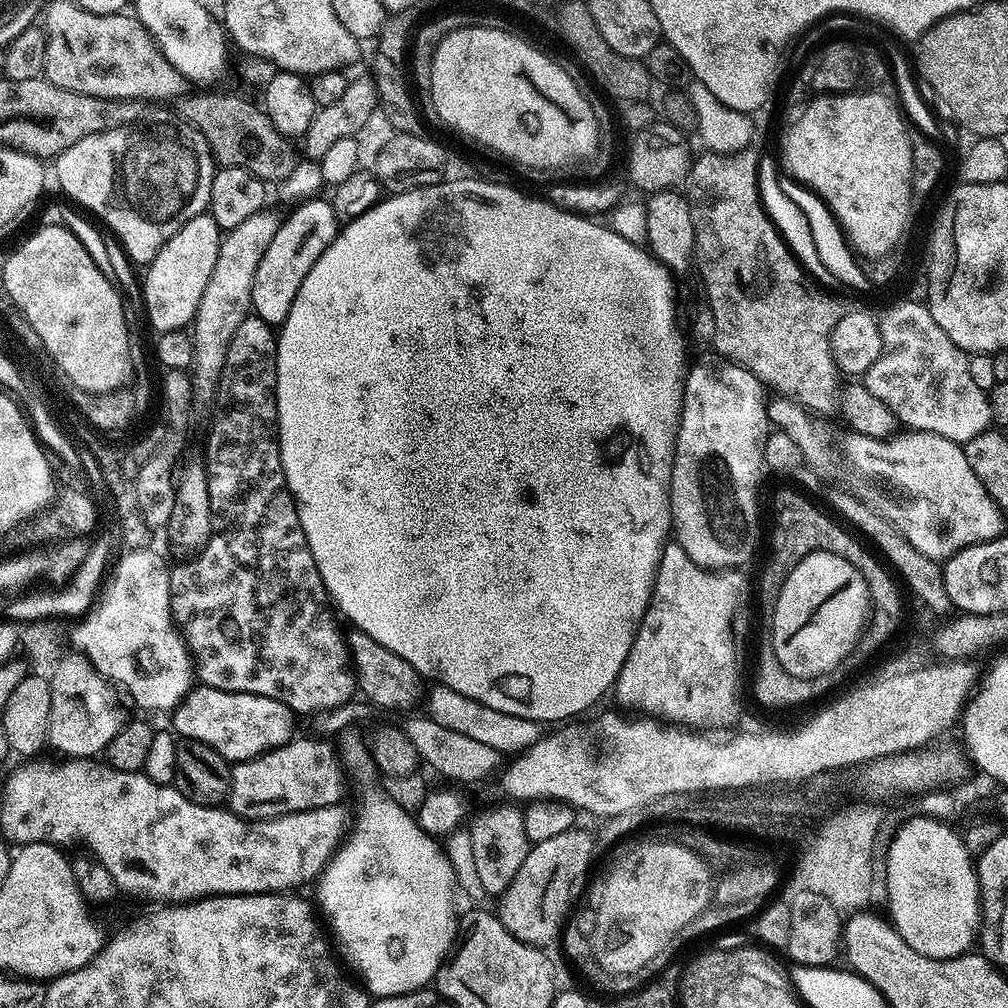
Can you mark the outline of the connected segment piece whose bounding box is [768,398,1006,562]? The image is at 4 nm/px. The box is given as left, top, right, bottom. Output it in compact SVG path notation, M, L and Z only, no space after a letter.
M791 398L773 399L768 406L768 419L779 431L794 438L798 450L802 450L805 465L809 469L812 467L814 475L832 484L840 483L850 495L857 496L865 504L865 509L888 520L914 546L914 550L927 558L943 562L963 548L1005 535L1005 514L970 468L963 447L950 438L915 430L900 430L885 440L851 430L844 430L840 436L838 425L831 424L823 415L813 414Z

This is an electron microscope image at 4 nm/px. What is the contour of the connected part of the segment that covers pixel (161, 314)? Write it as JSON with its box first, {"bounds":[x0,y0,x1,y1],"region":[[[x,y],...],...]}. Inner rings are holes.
{"bounds":[142,214,222,333],"region":[[[211,214],[195,216],[158,250],[158,254],[147,265],[142,276],[142,301],[144,312],[150,323],[156,327],[157,333],[187,329],[196,317],[198,302],[206,291],[206,282],[210,282],[210,274],[214,270],[214,262],[218,262],[218,250],[222,239],[222,229],[214,222]]]}

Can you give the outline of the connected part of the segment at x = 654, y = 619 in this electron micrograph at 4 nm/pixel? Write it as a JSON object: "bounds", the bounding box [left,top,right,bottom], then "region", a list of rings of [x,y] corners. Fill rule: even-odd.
{"bounds":[614,544,744,730],"region":[[[665,544],[658,562],[656,584],[652,587],[648,609],[614,685],[614,697],[621,704],[621,709],[633,708],[636,711],[633,713],[659,718],[669,725],[683,726],[688,730],[724,728],[735,722],[736,687],[740,684],[740,672],[736,669],[732,619],[736,616],[736,603],[740,600],[740,587],[744,584],[740,574],[736,570],[703,568],[692,561],[690,554],[686,554],[680,544]]]}

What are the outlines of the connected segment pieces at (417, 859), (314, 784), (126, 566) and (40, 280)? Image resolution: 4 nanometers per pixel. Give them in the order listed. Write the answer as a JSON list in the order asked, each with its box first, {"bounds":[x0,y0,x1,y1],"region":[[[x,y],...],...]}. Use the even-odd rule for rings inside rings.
[{"bounds":[316,806,458,999],"region":[[[406,806],[401,808],[400,812],[396,812],[396,824],[392,824],[392,816],[388,816],[388,812],[384,812],[384,824],[380,824],[380,828],[396,828],[396,836],[388,836],[388,832],[384,832],[384,836],[368,836],[368,844],[364,844],[364,840],[360,840],[360,836],[356,836],[356,840],[352,840],[348,836],[343,839],[343,842],[338,846],[325,868],[322,869],[317,877],[316,886],[318,888],[316,896],[318,902],[316,901],[316,904],[318,908],[319,906],[321,908],[319,908],[319,911],[323,921],[325,918],[329,928],[332,930],[332,932],[330,931],[332,942],[341,961],[346,966],[348,964],[365,979],[362,979],[363,987],[373,997],[384,999],[386,997],[404,996],[406,993],[421,991],[435,979],[437,970],[455,943],[458,934],[458,911],[456,912],[454,908],[456,887],[453,866],[443,845],[435,837],[424,831],[419,821],[413,815],[411,817],[411,813]]]},{"bounds":[227,738,346,820],"region":[[[293,738],[260,756],[233,763],[227,807],[246,820],[271,820],[273,816],[340,804],[346,780],[337,749],[324,740],[300,739]]]},{"bounds":[70,548,194,713],"region":[[[140,548],[137,552],[128,552],[124,557],[115,561],[114,567],[110,572],[110,579],[107,581],[106,587],[103,589],[102,595],[99,597],[98,603],[79,621],[80,624],[76,629],[72,628],[70,632],[71,643],[77,649],[80,649],[88,656],[89,661],[94,665],[96,670],[107,681],[113,685],[121,684],[126,691],[132,695],[133,700],[140,708],[145,708],[148,712],[165,712],[171,713],[179,706],[180,701],[192,691],[194,687],[194,669],[192,666],[192,658],[188,655],[188,648],[184,645],[184,637],[181,636],[176,622],[172,618],[172,595],[170,594],[170,568],[164,565],[164,560],[156,552],[151,552],[148,548]]]},{"bounds":[6,225,128,388],"region":[[[61,225],[40,226],[35,229],[35,239],[21,248],[11,263],[6,264],[8,288],[31,316],[40,335],[48,341],[48,347],[55,352],[69,376],[84,388],[113,388],[128,376],[127,349],[128,320],[124,317],[124,304],[117,285],[103,276],[85,246],[68,228]]]}]

